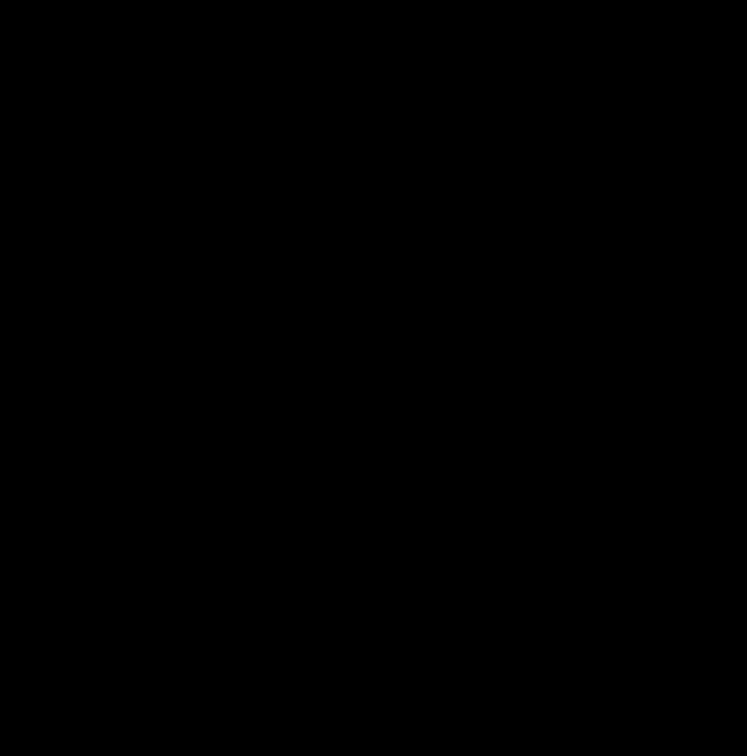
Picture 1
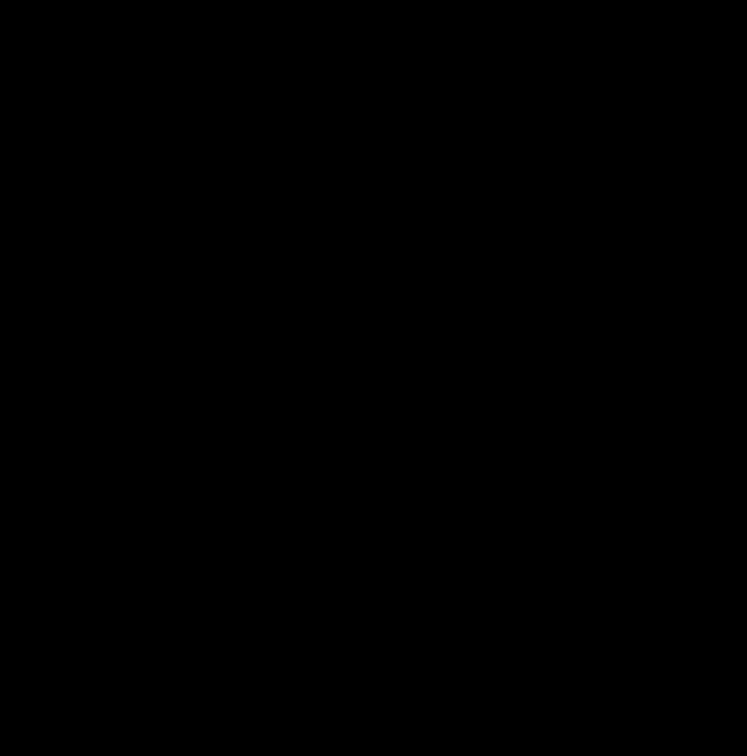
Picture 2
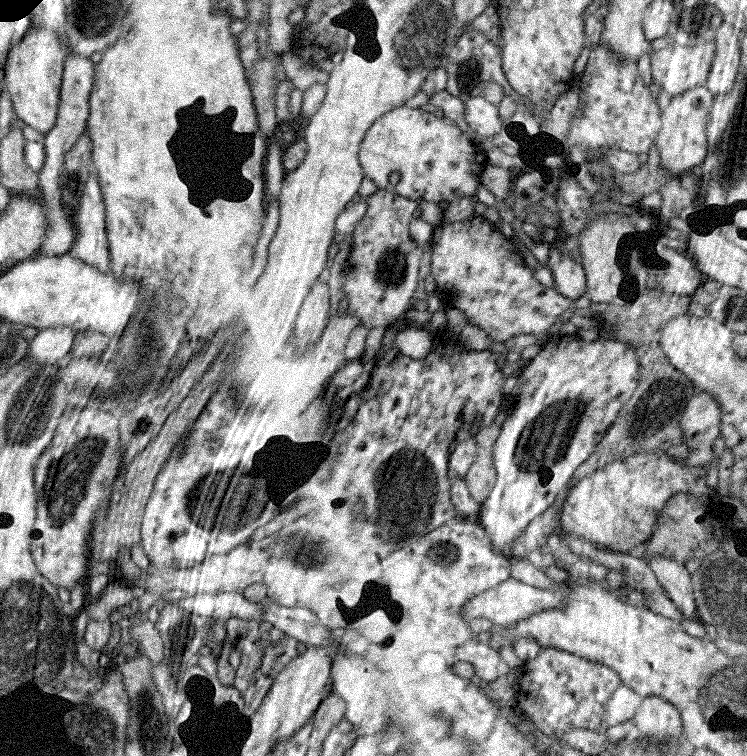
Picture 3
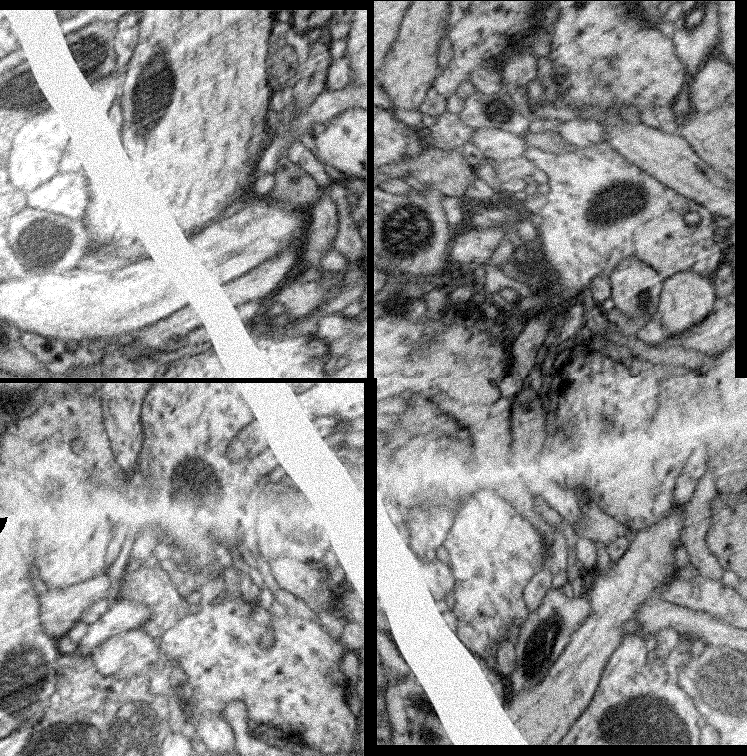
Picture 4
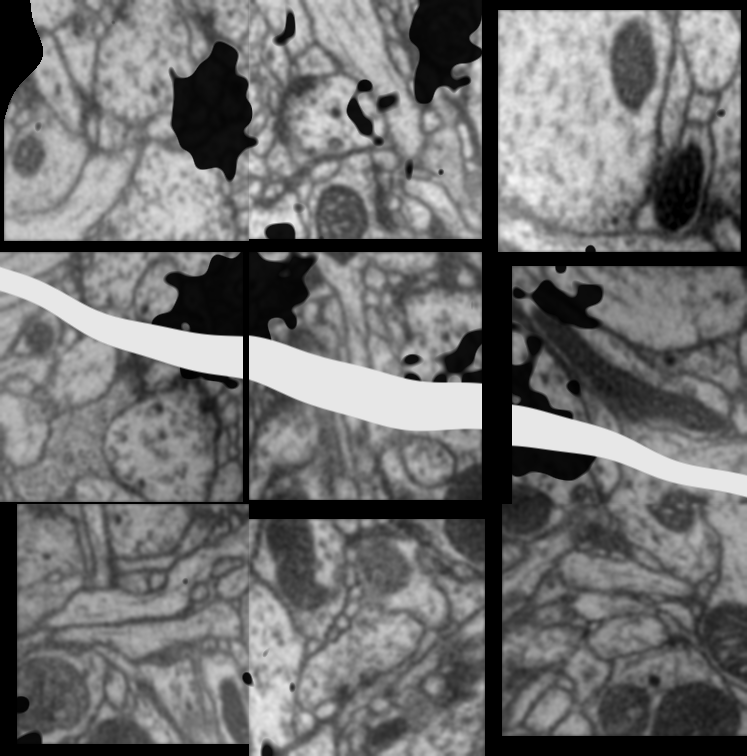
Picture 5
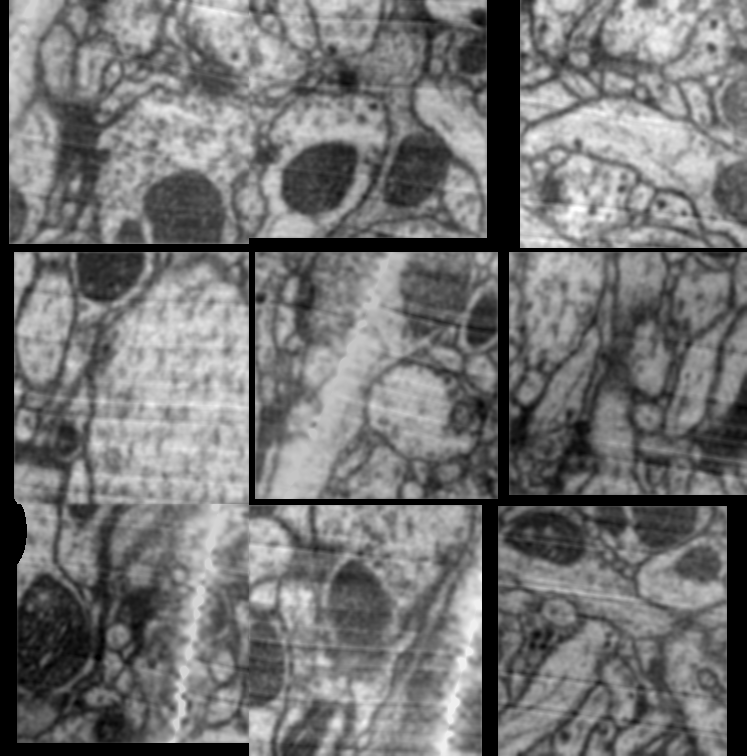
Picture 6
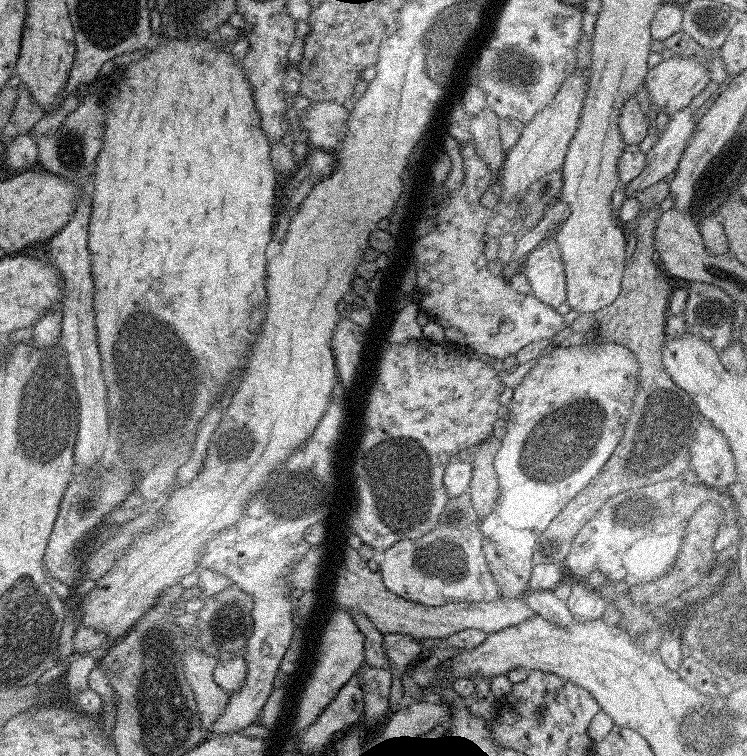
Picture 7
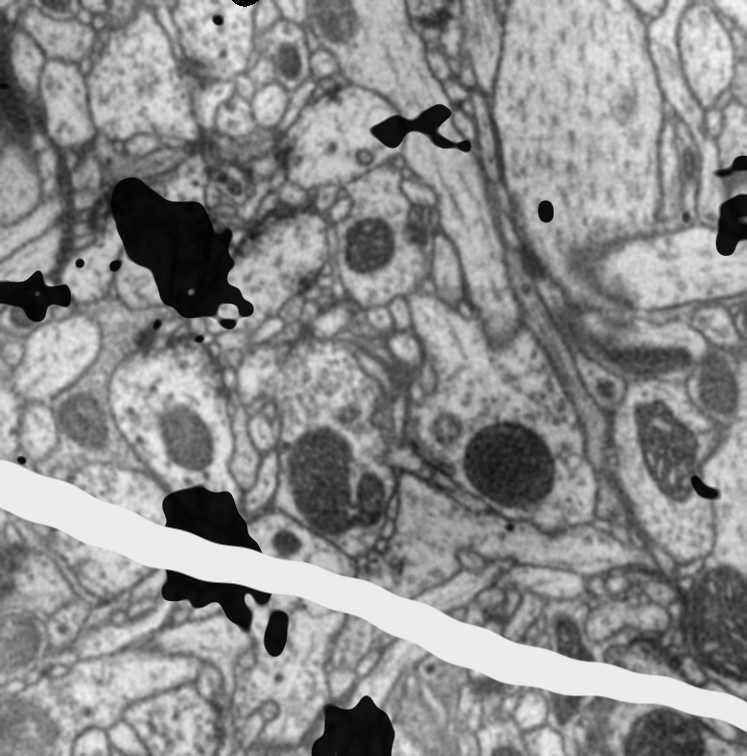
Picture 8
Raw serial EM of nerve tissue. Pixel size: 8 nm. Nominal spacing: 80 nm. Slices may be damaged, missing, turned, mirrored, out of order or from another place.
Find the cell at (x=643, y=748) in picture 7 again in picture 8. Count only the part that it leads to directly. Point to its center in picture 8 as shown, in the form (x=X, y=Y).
(x=92, y=745)

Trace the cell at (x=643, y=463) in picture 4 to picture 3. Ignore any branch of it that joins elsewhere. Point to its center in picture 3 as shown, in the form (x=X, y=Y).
(x=617, y=504)

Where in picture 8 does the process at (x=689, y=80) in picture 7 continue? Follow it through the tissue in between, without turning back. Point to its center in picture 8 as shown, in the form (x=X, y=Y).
(x=70, y=41)

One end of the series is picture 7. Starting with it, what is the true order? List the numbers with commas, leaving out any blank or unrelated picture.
7, 6, 3, 8, 5, 4

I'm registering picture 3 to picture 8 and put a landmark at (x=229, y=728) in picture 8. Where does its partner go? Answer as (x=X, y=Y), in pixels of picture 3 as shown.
(x=510, y=685)

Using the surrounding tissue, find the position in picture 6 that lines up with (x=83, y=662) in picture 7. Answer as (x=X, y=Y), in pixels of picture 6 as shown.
(x=113, y=665)

